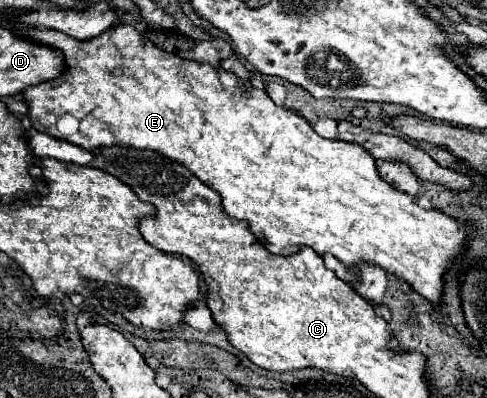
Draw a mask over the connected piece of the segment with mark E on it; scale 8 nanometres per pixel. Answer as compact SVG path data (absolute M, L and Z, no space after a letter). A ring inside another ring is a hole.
M126 23L112 25L108 31L86 41L52 29L26 27L16 33L32 43L62 51L66 63L60 77L22 91L34 129L88 151L100 145L128 145L158 151L188 167L202 183L210 185L210 189L220 195L228 217L248 221L252 233L270 253L292 255L306 245L318 255L332 253L346 267L372 261L386 273L408 283L428 301L440 301L444 287L442 275L450 261L462 253L466 235L470 233L468 225L460 225L436 209L420 209L412 195L382 181L374 159L360 145L320 137L304 117L286 107L278 107L264 89L244 89L236 76L224 69L178 59Z

